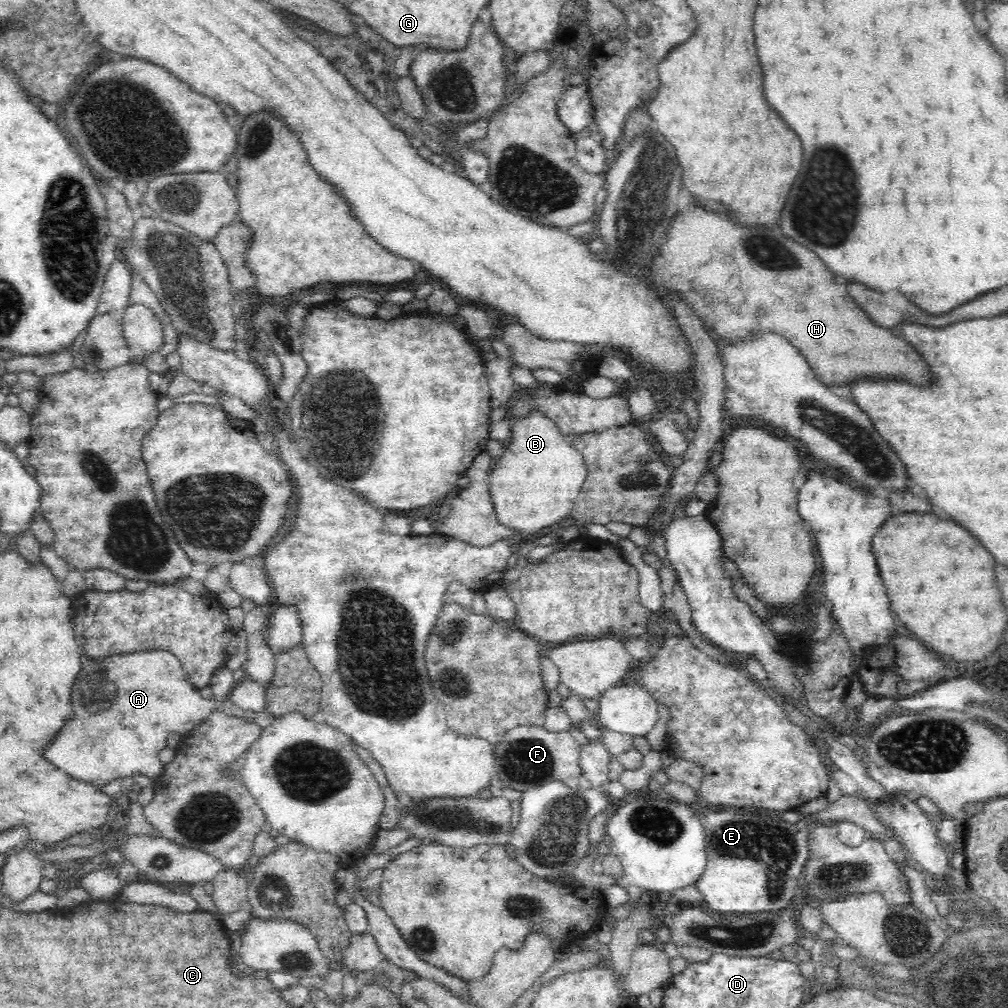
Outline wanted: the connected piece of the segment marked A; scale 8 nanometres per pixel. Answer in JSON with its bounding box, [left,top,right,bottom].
[44,649,218,786]

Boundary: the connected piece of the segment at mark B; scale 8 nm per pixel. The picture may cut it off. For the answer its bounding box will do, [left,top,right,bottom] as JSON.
[490,409,587,536]

